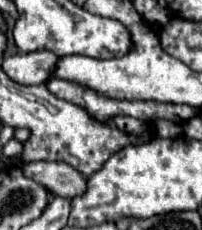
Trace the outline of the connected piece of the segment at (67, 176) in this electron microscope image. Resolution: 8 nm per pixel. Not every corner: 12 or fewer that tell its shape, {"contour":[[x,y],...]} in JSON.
{"contour":[[28,162],[28,178],[72,200],[88,188],[66,162]]}

